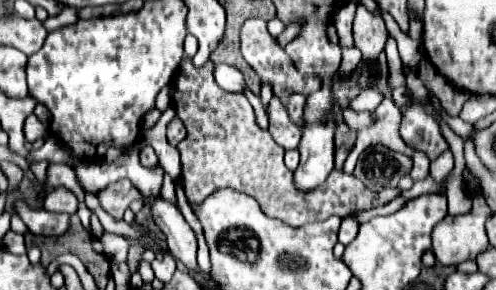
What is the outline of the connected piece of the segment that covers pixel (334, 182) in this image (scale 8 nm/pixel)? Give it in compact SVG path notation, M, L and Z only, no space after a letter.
M185 56L175 80L171 80L171 102L187 130L177 150L181 152L181 180L189 202L201 202L213 190L231 186L251 194L267 216L283 220L289 226L329 216L345 218L355 210L365 210L367 200L373 206L373 196L367 198L367 188L361 188L359 180L343 170L333 170L325 184L309 194L297 192L293 188L293 172L283 164L283 148L275 144L269 132L263 132L255 124L253 108L243 94L229 94L217 86L213 68L211 60L201 68L193 68L191 58Z

